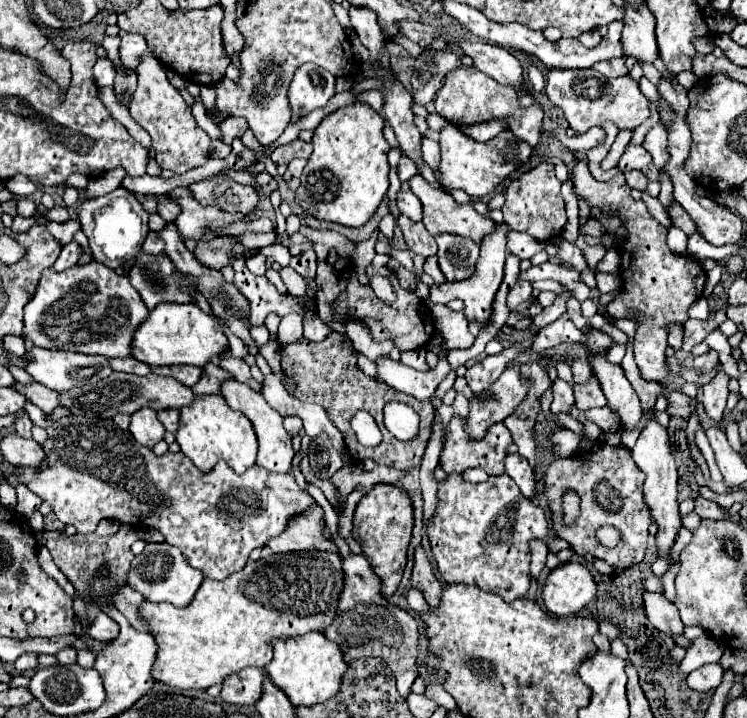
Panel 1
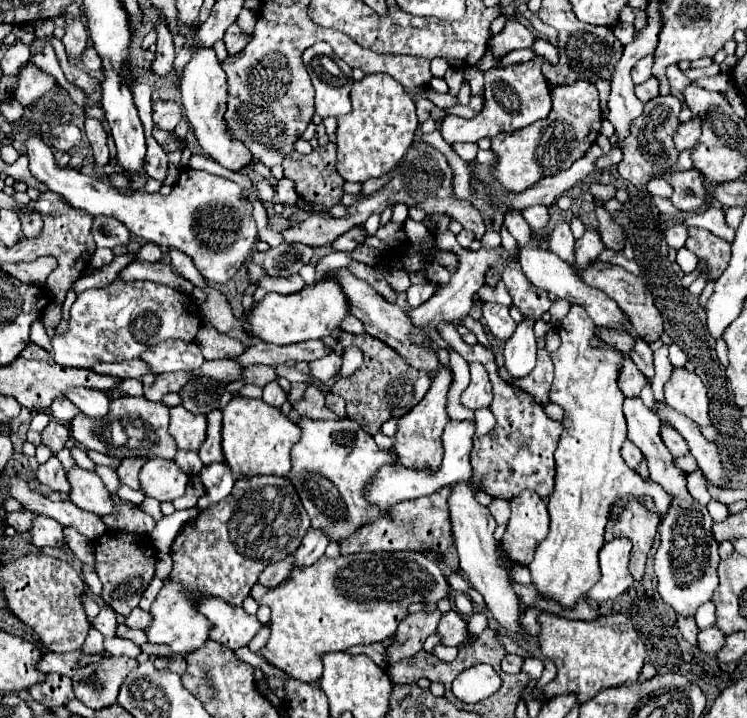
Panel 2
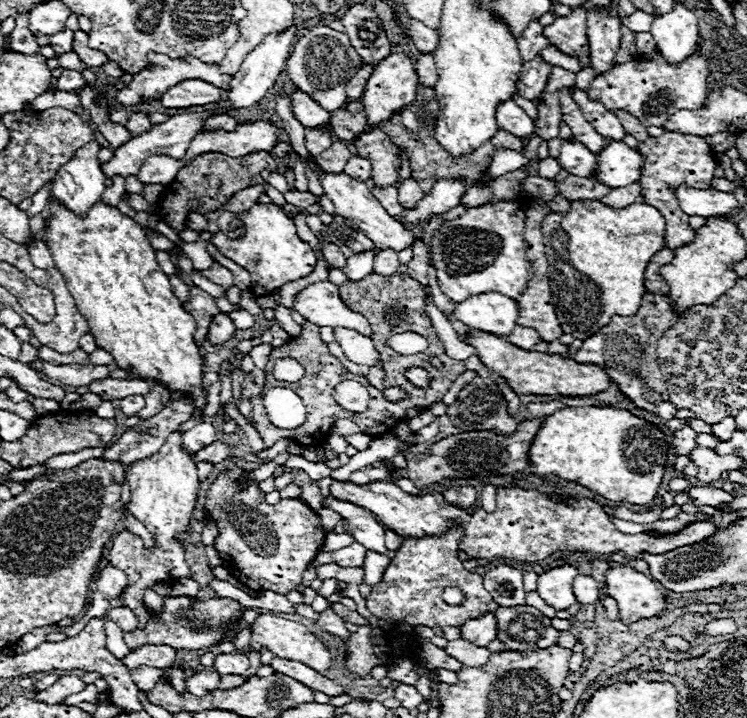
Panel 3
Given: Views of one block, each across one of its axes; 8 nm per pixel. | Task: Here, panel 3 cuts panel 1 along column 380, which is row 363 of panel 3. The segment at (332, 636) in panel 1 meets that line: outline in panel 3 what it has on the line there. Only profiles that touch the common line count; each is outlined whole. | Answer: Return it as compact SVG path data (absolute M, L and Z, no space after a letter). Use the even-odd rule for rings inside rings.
M646 292L638 308L638 316L612 316L606 328L600 328L600 332L582 344L574 360L580 364L598 364L638 408L644 408L662 420L672 420L680 408L670 404L666 380L656 362L656 344L676 320L678 318L668 296L654 296Z

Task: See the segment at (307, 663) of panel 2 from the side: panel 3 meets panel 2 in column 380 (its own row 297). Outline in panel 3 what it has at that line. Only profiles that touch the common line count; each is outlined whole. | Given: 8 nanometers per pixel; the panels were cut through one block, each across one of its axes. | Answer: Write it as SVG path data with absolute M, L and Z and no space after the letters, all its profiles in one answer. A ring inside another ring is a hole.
M572 200L566 214L548 212L542 222L542 240L550 264L550 288L556 306L556 316L564 332L586 340L610 322L610 316L636 314L644 294L644 270L650 258L664 248L664 216L658 208L634 202L626 208L614 210L598 200Z

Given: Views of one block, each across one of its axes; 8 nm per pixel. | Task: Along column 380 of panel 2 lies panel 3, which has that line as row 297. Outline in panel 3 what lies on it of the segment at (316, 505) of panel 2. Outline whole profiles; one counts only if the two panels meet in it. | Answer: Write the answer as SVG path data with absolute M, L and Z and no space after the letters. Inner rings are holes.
M520 200L486 204L470 208L456 220L442 222L432 234L432 262L440 290L454 302L466 300L470 294L496 290L516 300L532 278L532 262L524 250L524 214Z

